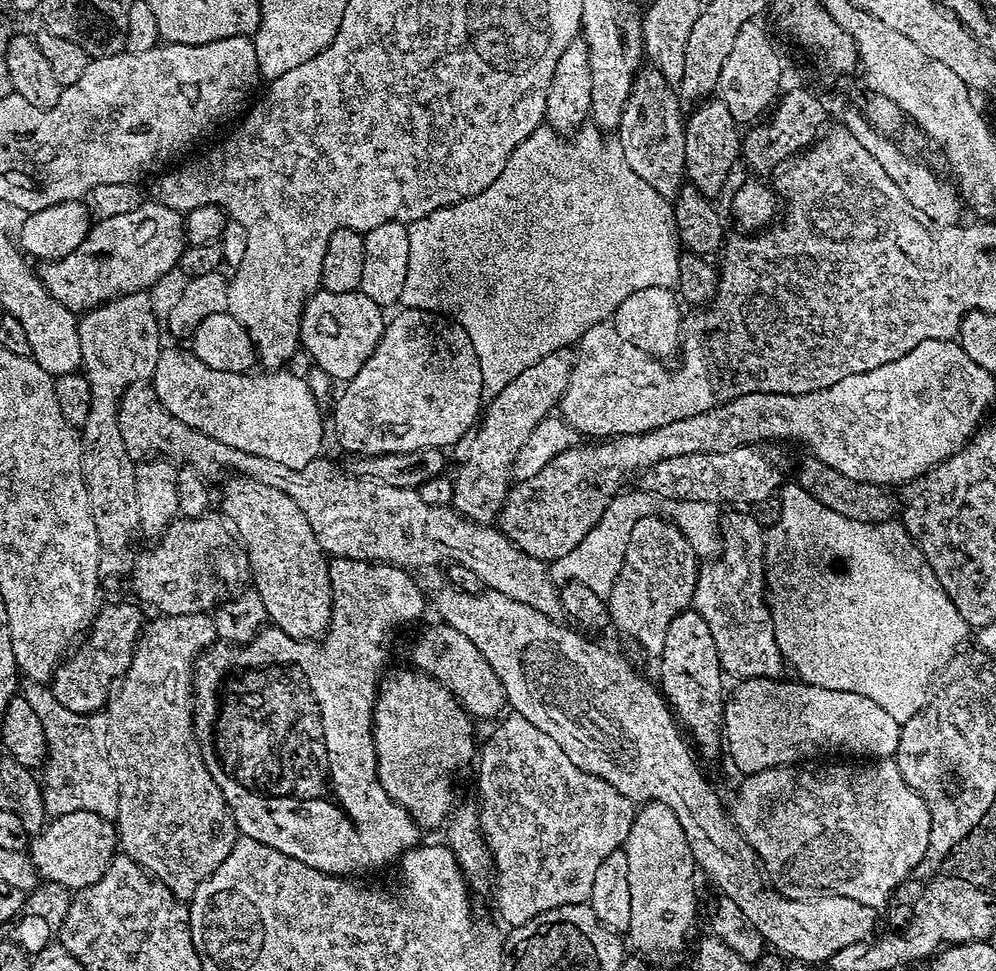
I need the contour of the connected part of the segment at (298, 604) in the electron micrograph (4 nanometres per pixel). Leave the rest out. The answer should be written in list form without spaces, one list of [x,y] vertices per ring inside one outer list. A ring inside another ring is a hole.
[[[229,476],[232,477],[224,484],[219,511],[234,529],[242,548],[244,543],[246,568],[252,571],[254,591],[261,596],[267,619],[295,640],[323,637],[332,617],[330,560],[322,546],[318,546],[318,538],[310,522],[306,522],[306,514],[302,514],[290,494],[274,486],[252,476]]]

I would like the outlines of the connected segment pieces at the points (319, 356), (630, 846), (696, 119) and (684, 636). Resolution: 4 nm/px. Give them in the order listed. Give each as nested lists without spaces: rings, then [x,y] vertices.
[[[359,290],[346,294],[319,291],[306,302],[300,316],[300,342],[303,351],[312,355],[312,364],[320,368],[334,382],[347,382],[366,365],[366,358],[374,354],[374,346],[384,333],[385,309],[380,308]]]
[[[644,802],[633,815],[630,834],[624,851],[628,858],[630,878],[630,925],[644,940],[649,940],[660,952],[676,952],[688,940],[688,931],[696,920],[696,892],[692,889],[692,875],[697,875],[698,865],[692,859],[686,834],[670,806]]]
[[[708,98],[700,105],[702,105],[701,108],[693,116],[689,115],[686,120],[684,171],[687,179],[695,185],[703,196],[716,198],[716,195],[727,186],[728,175],[731,174],[736,160],[738,164],[741,159],[742,128],[736,123],[734,114],[730,114],[730,110],[726,110],[724,99]]]
[[[685,610],[676,615],[674,622],[670,622],[670,630],[666,630],[666,646],[660,651],[658,663],[659,687],[675,715],[688,723],[688,728],[692,731],[691,743],[700,747],[702,755],[714,755],[716,747],[719,744],[721,747],[724,731],[726,673],[720,666],[714,634],[710,632],[710,626],[706,624],[706,618],[702,618],[702,614]]]

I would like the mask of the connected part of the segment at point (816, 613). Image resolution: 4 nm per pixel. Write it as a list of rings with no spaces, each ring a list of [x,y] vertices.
[[[796,482],[785,483],[779,489],[778,496],[784,499],[784,509],[780,512],[780,528],[784,531],[784,560],[788,563],[788,573],[784,576],[784,584],[771,585],[766,599],[772,610],[772,621],[776,631],[776,641],[780,646],[780,655],[796,667],[801,681],[806,684],[816,684],[826,690],[846,690],[854,694],[862,694],[872,702],[878,702],[892,718],[898,721],[914,718],[924,711],[930,703],[934,692],[934,681],[944,665],[956,655],[960,644],[970,633],[970,626],[956,609],[954,602],[948,597],[946,590],[940,585],[936,572],[928,564],[927,557],[920,549],[919,543],[913,540],[899,523],[868,523],[851,520],[842,514],[828,509]]]

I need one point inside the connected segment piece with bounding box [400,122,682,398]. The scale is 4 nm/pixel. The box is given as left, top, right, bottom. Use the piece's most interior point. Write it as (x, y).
(568, 231)

